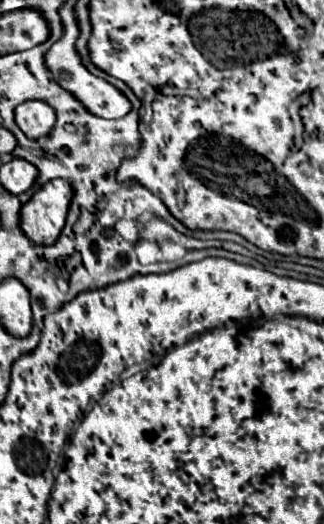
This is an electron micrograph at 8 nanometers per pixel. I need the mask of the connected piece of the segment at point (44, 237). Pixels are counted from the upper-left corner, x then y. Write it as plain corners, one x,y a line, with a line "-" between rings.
52,179
38,189
20,209
20,229
36,245
54,245
68,213
72,189
62,179

